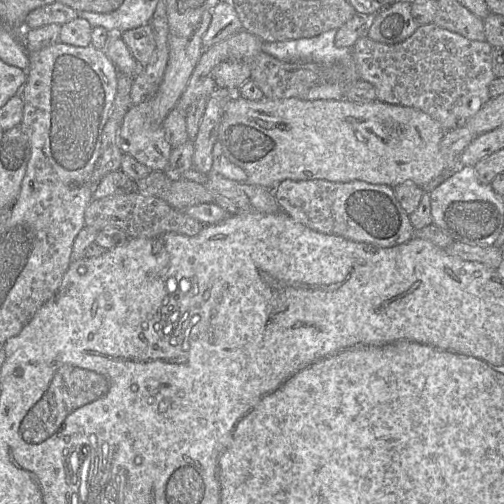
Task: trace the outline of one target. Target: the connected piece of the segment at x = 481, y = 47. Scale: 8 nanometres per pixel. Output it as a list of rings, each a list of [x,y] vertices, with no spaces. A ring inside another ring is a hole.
[[[430,23],[419,26],[409,38],[397,44],[374,41],[366,33],[352,46],[352,59],[362,81],[375,87],[376,101],[417,108],[437,120],[444,129],[456,129],[464,126],[491,99],[489,85],[496,78],[492,71],[492,51],[487,41],[469,40]]]

